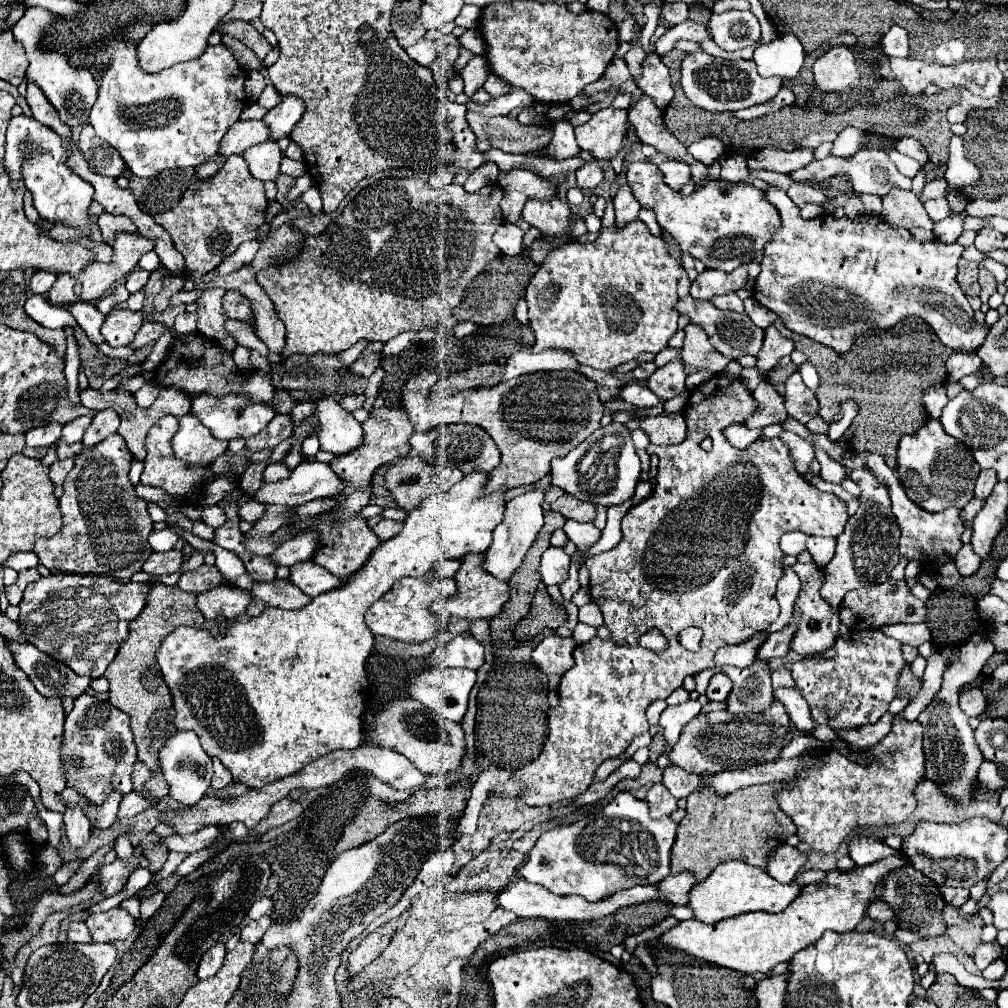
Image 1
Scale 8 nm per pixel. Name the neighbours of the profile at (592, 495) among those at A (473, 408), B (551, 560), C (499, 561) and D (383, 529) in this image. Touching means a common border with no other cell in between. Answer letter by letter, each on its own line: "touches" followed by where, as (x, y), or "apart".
A: touches (573, 447)
B: apart
C: touches (551, 477)
D: apart

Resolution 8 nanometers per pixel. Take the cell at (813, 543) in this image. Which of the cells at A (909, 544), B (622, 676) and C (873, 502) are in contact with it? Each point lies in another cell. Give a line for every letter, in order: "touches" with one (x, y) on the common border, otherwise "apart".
A: apart
B: touches (823, 536)
C: touches (834, 553)

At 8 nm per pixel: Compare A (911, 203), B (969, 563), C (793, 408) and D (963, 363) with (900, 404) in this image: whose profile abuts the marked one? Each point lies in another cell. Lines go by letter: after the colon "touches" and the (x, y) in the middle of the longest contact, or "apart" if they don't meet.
A: apart
B: apart
C: touches (817, 402)
D: touches (945, 366)

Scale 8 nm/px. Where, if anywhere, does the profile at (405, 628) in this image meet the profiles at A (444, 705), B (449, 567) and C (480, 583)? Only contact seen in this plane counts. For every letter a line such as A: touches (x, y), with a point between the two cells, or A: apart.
A: apart
B: touches (441, 575)
C: touches (453, 595)

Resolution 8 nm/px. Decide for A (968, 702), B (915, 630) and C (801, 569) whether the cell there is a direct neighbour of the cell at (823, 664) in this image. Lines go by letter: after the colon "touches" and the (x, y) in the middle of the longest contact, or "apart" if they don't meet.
A: apart
B: touches (891, 637)
C: touches (811, 655)

